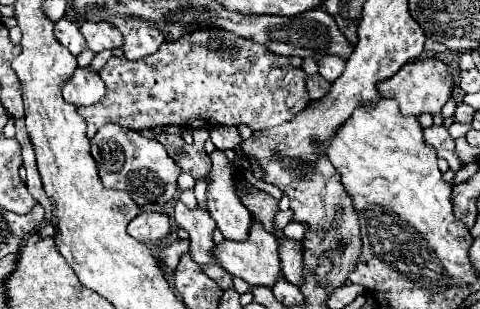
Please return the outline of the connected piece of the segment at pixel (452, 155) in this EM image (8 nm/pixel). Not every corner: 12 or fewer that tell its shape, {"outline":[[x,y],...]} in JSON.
{"outline":[[430,126],[424,140],[436,148],[454,172],[460,162],[446,126]]}

